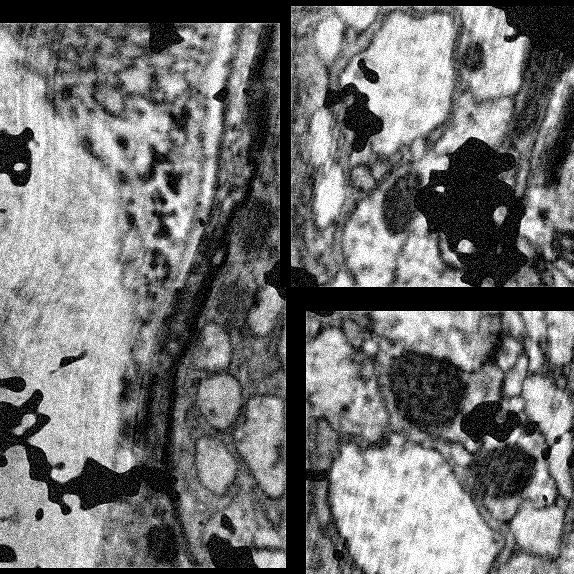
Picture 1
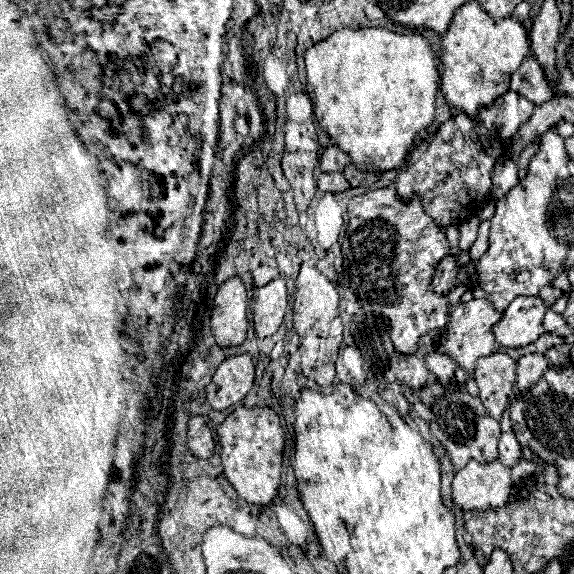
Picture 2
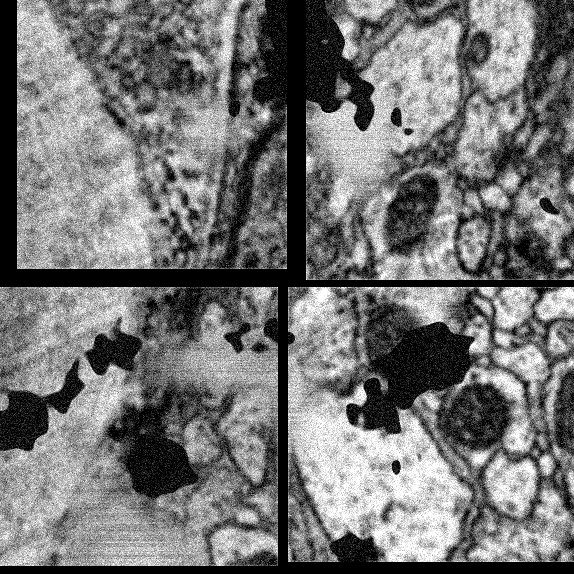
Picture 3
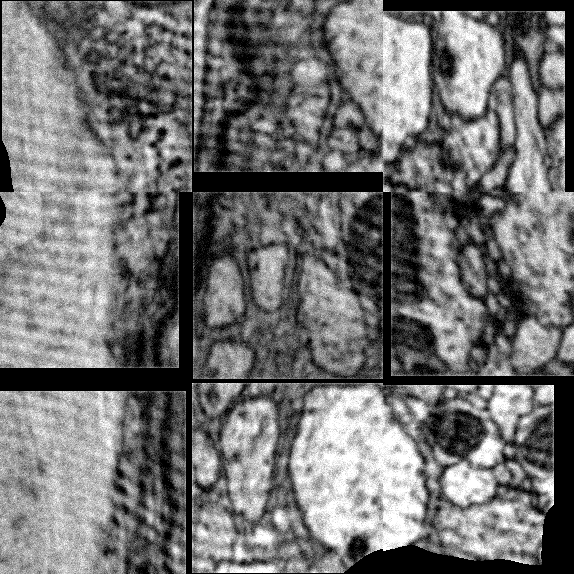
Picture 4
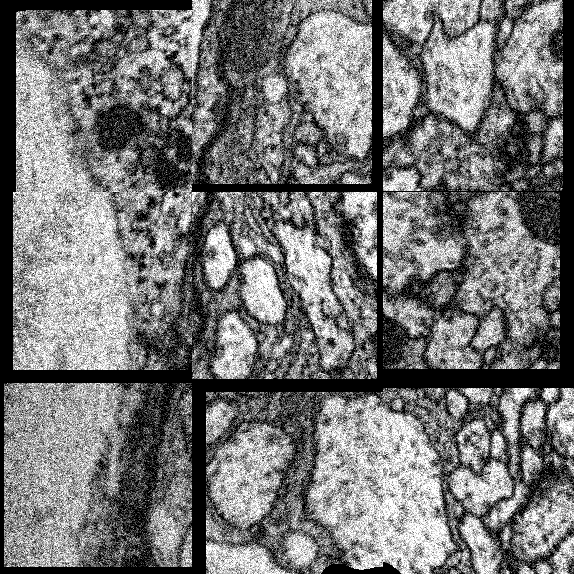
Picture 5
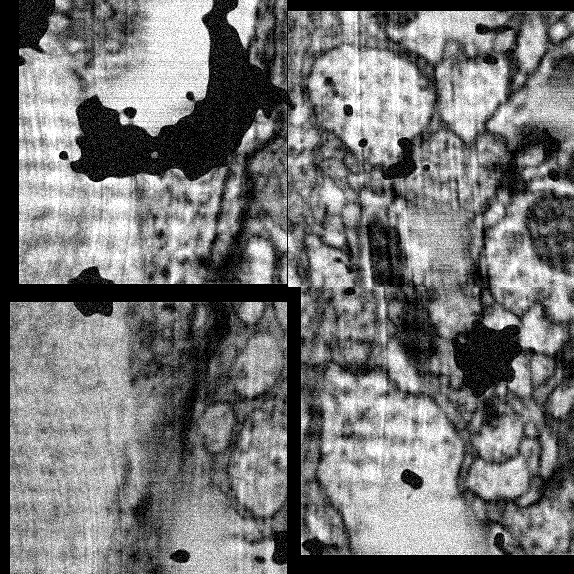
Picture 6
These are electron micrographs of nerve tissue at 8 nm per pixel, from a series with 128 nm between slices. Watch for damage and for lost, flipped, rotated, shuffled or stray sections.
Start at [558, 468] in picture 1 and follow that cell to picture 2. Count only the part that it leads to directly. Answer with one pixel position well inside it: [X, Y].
[496, 372]

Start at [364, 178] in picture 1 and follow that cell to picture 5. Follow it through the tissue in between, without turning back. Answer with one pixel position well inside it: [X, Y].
[306, 154]

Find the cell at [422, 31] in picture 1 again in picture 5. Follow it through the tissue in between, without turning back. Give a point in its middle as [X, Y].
[360, 85]

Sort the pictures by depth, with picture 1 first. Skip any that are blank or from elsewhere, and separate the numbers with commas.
1, 3, 4, 2, 6, 5

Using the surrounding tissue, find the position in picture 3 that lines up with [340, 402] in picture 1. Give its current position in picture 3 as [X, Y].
[319, 358]

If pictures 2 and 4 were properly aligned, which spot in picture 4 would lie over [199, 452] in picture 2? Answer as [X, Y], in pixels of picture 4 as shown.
[198, 465]

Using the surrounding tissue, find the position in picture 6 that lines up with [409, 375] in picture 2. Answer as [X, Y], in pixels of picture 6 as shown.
[452, 376]

